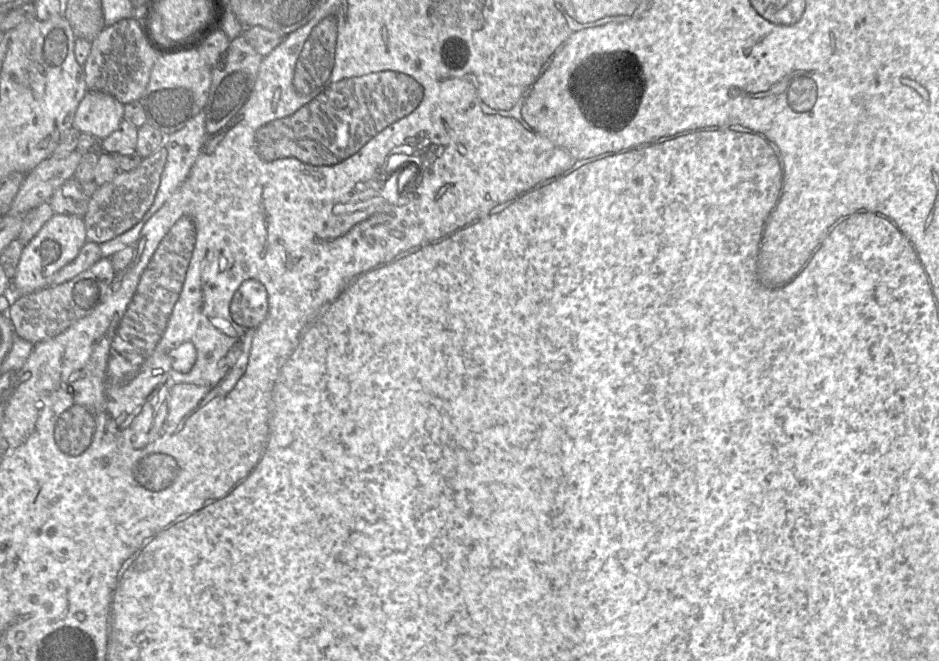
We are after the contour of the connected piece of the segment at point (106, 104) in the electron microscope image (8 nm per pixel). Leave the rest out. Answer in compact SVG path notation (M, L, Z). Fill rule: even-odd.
M88 90L78 105L73 127L103 140L118 129L123 119L124 105L120 101L109 94Z

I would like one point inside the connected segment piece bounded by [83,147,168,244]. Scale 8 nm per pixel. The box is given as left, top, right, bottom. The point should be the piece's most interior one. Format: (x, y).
(116, 207)

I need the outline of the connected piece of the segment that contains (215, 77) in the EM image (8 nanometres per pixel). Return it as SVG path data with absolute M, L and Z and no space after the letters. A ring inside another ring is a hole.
M239 35L230 42L218 66L211 67L211 86L208 100L203 108L208 136L216 134L225 127L249 100L262 60L263 56L248 43L243 35Z

